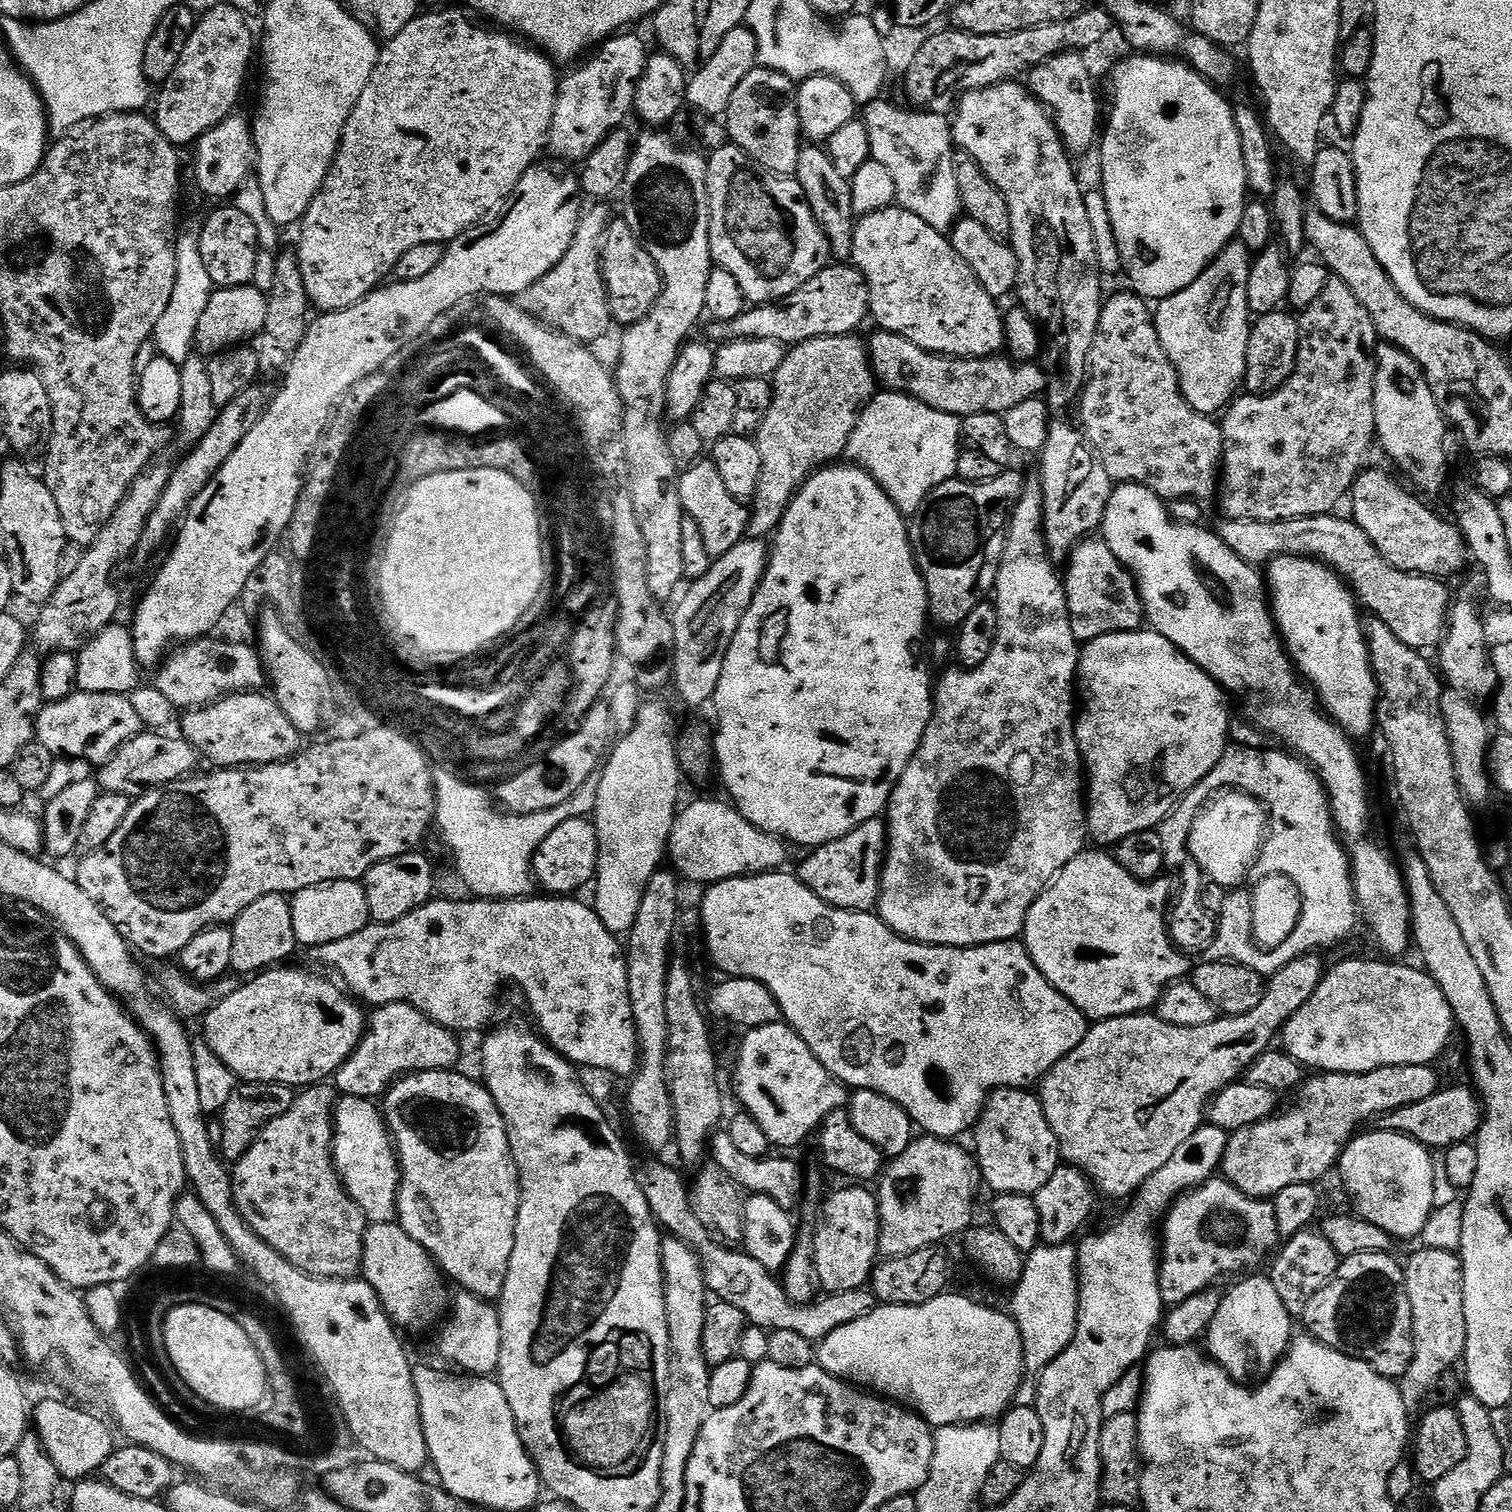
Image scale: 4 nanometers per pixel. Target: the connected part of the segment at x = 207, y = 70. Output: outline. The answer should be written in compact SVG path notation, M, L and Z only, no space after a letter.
M217 2L205 16L197 19L190 42L186 42L186 50L182 50L182 58L178 58L178 66L174 66L174 74L159 85L154 100L158 130L162 130L172 144L195 145L205 132L217 128L239 109L236 107L244 96L248 71L252 68L252 51L258 48L257 37L256 40L252 37L248 24L251 24L249 17L223 2Z

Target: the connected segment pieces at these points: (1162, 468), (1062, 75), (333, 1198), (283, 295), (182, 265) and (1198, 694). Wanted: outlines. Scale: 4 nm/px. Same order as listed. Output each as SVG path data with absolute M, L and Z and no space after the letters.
M1131 290L1116 292L1100 305L1090 371L1084 391L1080 393L1079 408L1078 424L1084 439L1092 445L1113 482L1141 484L1165 502L1207 502L1217 495L1224 462L1222 430L1212 416L1196 413L1183 397L1179 375L1159 341L1153 309L1149 301Z
M1059 52L1037 68L1031 69L1026 76L1026 87L1054 117L1056 129L1064 147L1073 157L1079 158L1083 152L1097 147L1102 132L1102 112L1100 100L1096 97L1096 84L1088 69L1085 57L1079 52Z
M321 1082L305 1087L297 1095L294 1106L290 1106L282 1118L274 1118L274 1122L261 1130L254 1146L246 1150L242 1159L235 1161L230 1172L232 1200L254 1234L278 1250L286 1262L308 1276L317 1276L323 1280L351 1280L361 1271L364 1236L370 1227L358 1202L354 1202L354 1198L350 1198L344 1188L336 1172L336 1163L332 1160L332 1117L337 1099L338 1093L331 1083Z
M285 247L276 256L276 273L274 286L267 294L266 322L257 334L254 347L258 354L258 366L261 377L279 377L287 369L288 364L298 354L298 346L302 346L302 338L306 338L310 323L310 301L306 294L306 282L302 282L300 254L295 247Z
M201 219L192 220L177 235L176 265L178 266L178 274L175 276L174 291L170 296L170 306L166 308L165 313L158 320L158 325L155 326L153 332L152 342L157 346L157 353L178 365L184 364L193 353L198 323L202 320L214 291L210 274L207 273L206 266L203 265L202 228L203 221Z
M1154 630L1106 634L1102 638L1087 641L1080 653L1078 688L1081 693L1084 691L1084 704L1082 700L1076 717L1076 741L1080 747L1080 758L1084 761L1086 773L1088 834L1093 841L1097 840L1100 843L1097 845L1115 846L1122 838L1130 838L1130 834L1159 829L1163 820L1176 809L1181 798L1190 790L1194 790L1194 786L1198 786L1198 782L1202 782L1202 778L1206 778L1206 774L1210 774L1210 770L1214 770L1214 766L1218 766L1222 754L1230 746L1230 739L1228 740L1229 697L1224 689L1220 687L1217 680L1210 678L1210 674L1206 674L1199 668L1185 652L1180 651L1165 636Z

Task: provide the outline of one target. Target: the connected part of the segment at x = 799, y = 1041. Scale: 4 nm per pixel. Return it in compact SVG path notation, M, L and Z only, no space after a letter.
M787 1022L749 1028L743 1036L744 1041L736 1052L736 1069L732 1072L732 1080L736 1083L736 1096L740 1099L739 1107L753 1116L772 1146L777 1149L796 1148L811 1132L813 1135L819 1129L831 1112L839 1108L847 1109L849 1089L828 1073L826 1066L818 1062L810 1046L806 1046L804 1039Z

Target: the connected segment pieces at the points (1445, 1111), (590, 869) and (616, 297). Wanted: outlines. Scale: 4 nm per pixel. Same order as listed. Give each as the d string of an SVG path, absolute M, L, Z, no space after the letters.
M1467 1083L1456 1084L1453 1088L1441 1087L1440 1091L1430 1094L1423 1102L1414 1102L1398 1110L1379 1117L1378 1124L1383 1131L1397 1132L1409 1136L1429 1150L1447 1150L1456 1144L1467 1144L1480 1130L1482 1101Z
M579 816L570 818L558 826L558 830L550 830L546 834L546 842L538 846L532 859L532 874L537 885L540 884L545 893L555 894L561 898L571 897L579 888L584 888L596 879L598 866L599 840L591 819Z
M623 218L613 219L608 225L608 233L604 235L602 263L613 321L617 325L627 326L646 318L646 314L650 314L650 310L658 302L664 278L654 258L650 258L643 242L634 235Z

